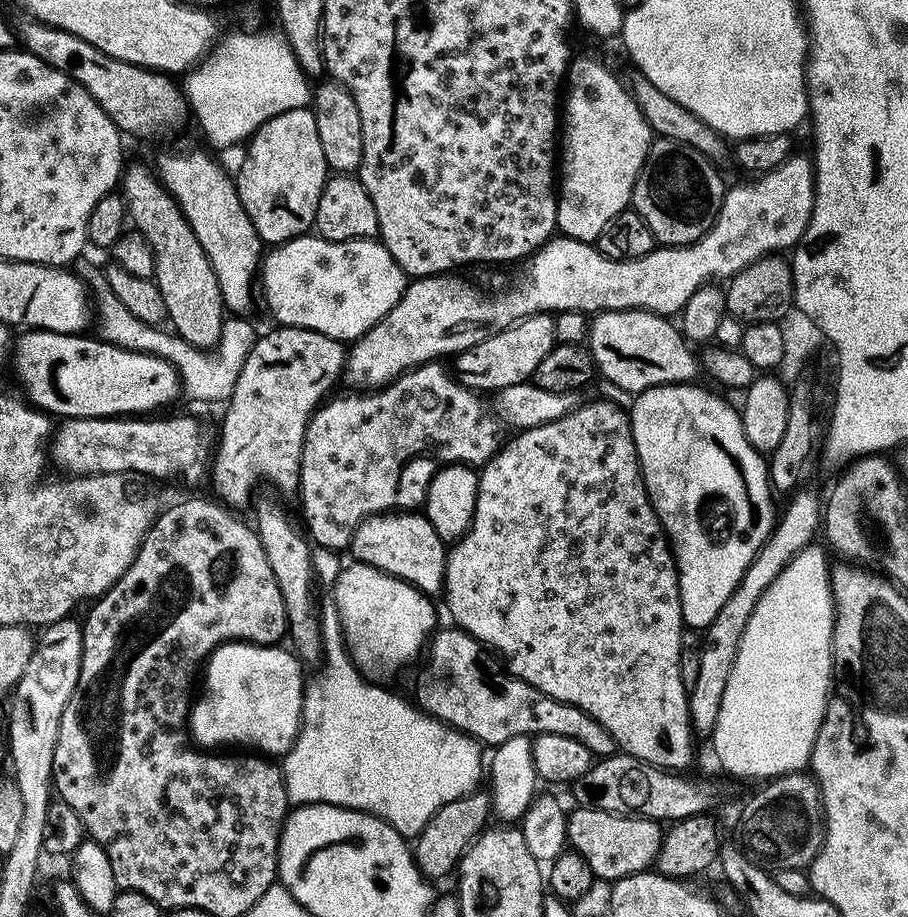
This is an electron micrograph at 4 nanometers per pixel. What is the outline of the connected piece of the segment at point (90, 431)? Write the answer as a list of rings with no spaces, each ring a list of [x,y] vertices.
[[[192,416],[150,419],[154,418],[65,419],[53,433],[51,459],[74,476],[136,472],[153,480],[181,474],[188,484],[200,481],[203,476],[205,479],[212,441],[199,422]]]

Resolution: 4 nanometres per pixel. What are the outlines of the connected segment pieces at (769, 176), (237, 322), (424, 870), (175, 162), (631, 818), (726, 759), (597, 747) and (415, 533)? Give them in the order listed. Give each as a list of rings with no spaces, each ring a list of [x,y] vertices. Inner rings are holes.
[[[793,154],[786,162],[782,162],[782,166],[749,181],[749,184],[740,184],[737,188],[729,187],[724,193],[716,225],[701,240],[683,244],[681,248],[657,246],[650,254],[637,260],[611,260],[601,254],[595,243],[556,234],[543,248],[532,253],[524,277],[509,292],[483,292],[470,281],[463,280],[460,274],[413,279],[403,295],[391,305],[389,312],[372,329],[351,341],[343,379],[349,380],[356,390],[379,390],[385,384],[397,380],[403,372],[411,372],[422,364],[439,361],[444,358],[442,356],[455,357],[486,339],[489,334],[498,332],[501,328],[510,328],[516,321],[525,320],[527,316],[539,312],[555,314],[578,310],[585,314],[595,314],[643,308],[646,312],[657,312],[660,316],[675,317],[687,306],[689,298],[709,282],[727,281],[747,264],[753,264],[769,254],[783,253],[783,248],[795,249],[803,240],[816,197],[813,161],[809,157],[807,160],[804,156]]]
[[[83,264],[79,265],[81,268],[78,268],[78,272],[94,297],[95,307],[96,304],[100,307],[99,335],[104,340],[118,347],[128,348],[130,351],[147,352],[165,359],[176,368],[185,397],[188,395],[192,400],[220,400],[220,402],[229,400],[234,390],[234,382],[238,382],[238,374],[242,374],[242,366],[246,366],[246,354],[254,350],[254,342],[258,335],[258,329],[250,321],[244,320],[248,318],[225,319],[216,346],[211,351],[196,348],[171,331],[163,332],[163,327],[139,321],[111,292],[105,273],[100,268],[98,270]]]
[[[484,790],[454,798],[454,802],[446,802],[446,806],[439,808],[430,818],[430,822],[426,822],[423,830],[414,837],[414,859],[421,874],[432,882],[437,882],[436,880],[450,875],[451,872],[453,875],[464,851],[484,830],[492,815],[492,799]]]
[[[200,148],[193,152],[168,152],[157,158],[154,168],[208,255],[225,309],[232,314],[247,313],[244,311],[252,304],[252,283],[257,283],[261,267],[262,241],[242,206],[235,179],[227,176],[223,166]]]
[[[593,806],[568,812],[568,844],[590,866],[597,881],[615,882],[635,872],[647,872],[657,863],[665,829],[661,821],[639,815],[620,815]]]
[[[816,542],[806,545],[786,565],[782,574],[774,578],[773,584],[754,606],[741,636],[714,731],[716,756],[721,766],[736,776],[785,776],[787,772],[807,769],[812,759],[812,747],[834,687],[832,627],[836,621],[830,563],[818,545]]]
[[[441,627],[431,637],[426,648],[428,664],[422,665],[416,676],[414,700],[429,716],[435,716],[484,746],[497,746],[518,735],[535,738],[542,734],[562,734],[562,738],[582,742],[596,758],[618,752],[610,730],[594,722],[590,714],[578,710],[578,706],[558,702],[550,694],[542,694],[542,690],[534,690],[530,682],[522,682],[501,667],[497,657],[469,632],[447,627]]]
[[[398,510],[365,517],[353,529],[348,550],[357,563],[368,564],[396,576],[420,589],[428,597],[435,597],[443,589],[447,547],[423,513]]]

